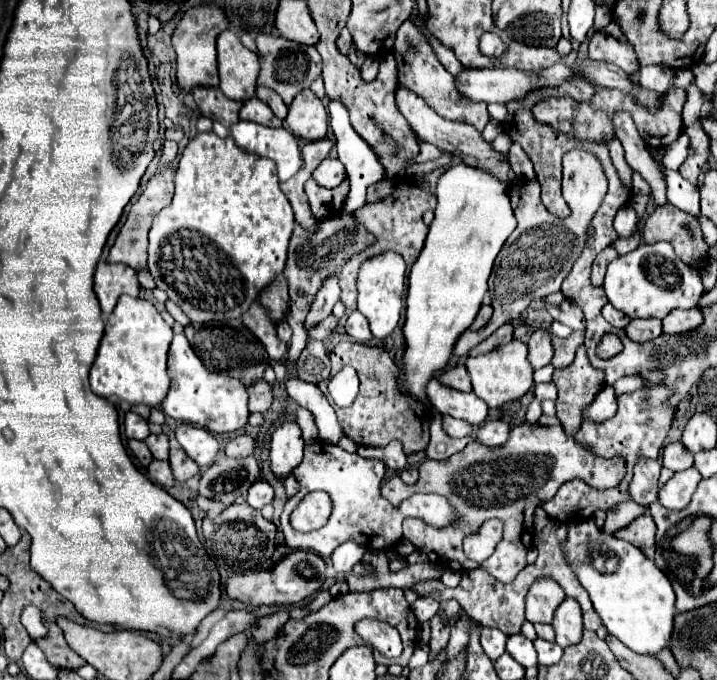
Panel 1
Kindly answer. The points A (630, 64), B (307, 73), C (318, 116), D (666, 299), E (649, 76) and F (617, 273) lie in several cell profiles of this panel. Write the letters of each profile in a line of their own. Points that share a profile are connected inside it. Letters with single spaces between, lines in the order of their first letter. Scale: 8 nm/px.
A
B
C
D F
E

